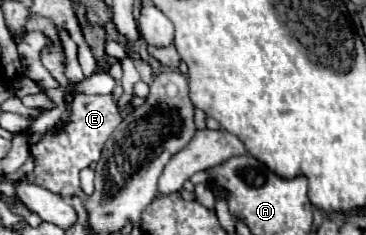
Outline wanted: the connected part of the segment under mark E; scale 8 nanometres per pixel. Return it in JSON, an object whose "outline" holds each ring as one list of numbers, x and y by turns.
{"outline":[[112,93,108,95,74,95,68,107,70,119,62,127,48,129,38,143,30,145,34,157,34,171,20,181,46,187,56,195,74,197,80,193,80,171,90,163,98,163,106,141,112,137,116,127,122,123,120,105]]}

